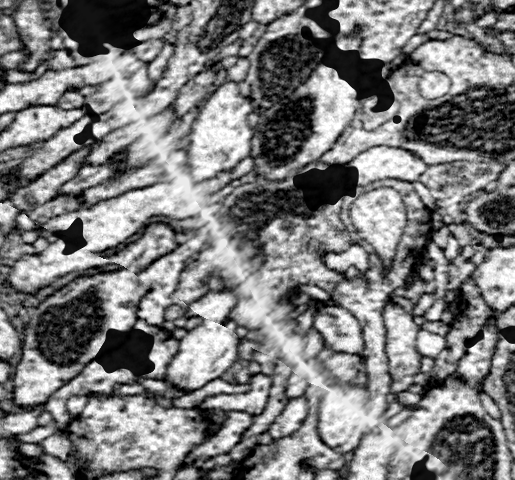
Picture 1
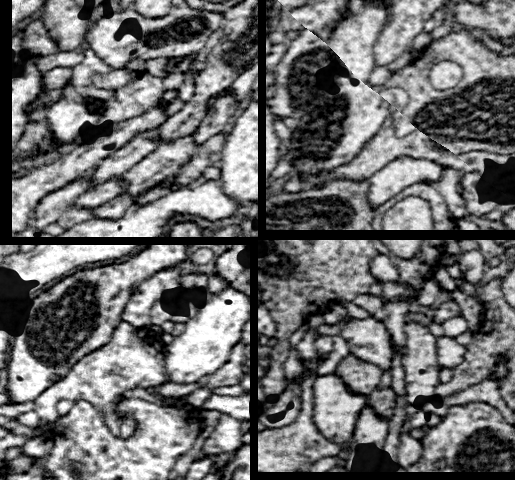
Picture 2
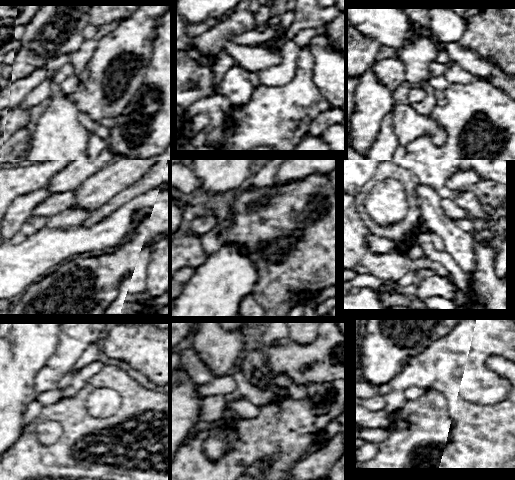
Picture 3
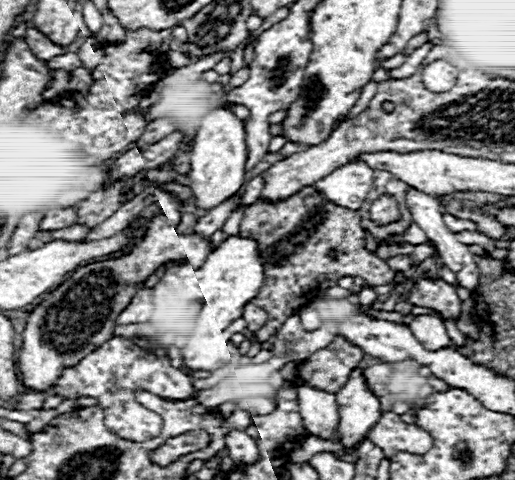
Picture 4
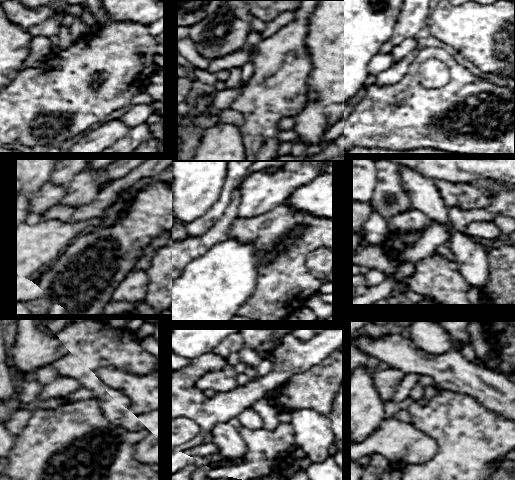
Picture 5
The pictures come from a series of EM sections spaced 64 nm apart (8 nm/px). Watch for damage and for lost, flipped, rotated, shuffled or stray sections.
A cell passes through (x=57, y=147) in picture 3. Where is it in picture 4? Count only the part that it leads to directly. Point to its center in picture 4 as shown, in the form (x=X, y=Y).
(x=219, y=157)

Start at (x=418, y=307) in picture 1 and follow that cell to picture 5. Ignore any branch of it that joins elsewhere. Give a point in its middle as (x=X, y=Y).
(x=434, y=279)

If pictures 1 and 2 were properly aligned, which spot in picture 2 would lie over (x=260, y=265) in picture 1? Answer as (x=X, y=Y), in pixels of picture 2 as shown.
(x=284, y=274)

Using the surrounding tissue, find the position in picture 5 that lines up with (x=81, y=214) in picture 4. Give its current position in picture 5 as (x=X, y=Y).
(x=79, y=188)

